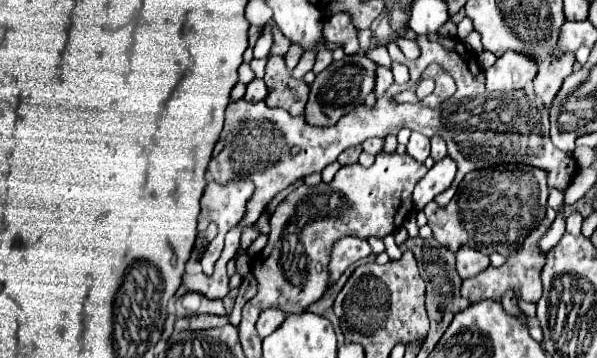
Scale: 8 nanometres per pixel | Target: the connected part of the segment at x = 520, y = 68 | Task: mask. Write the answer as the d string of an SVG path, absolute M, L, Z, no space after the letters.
M506 51L490 69L486 69L486 91L514 91L522 89L536 75L532 57Z

